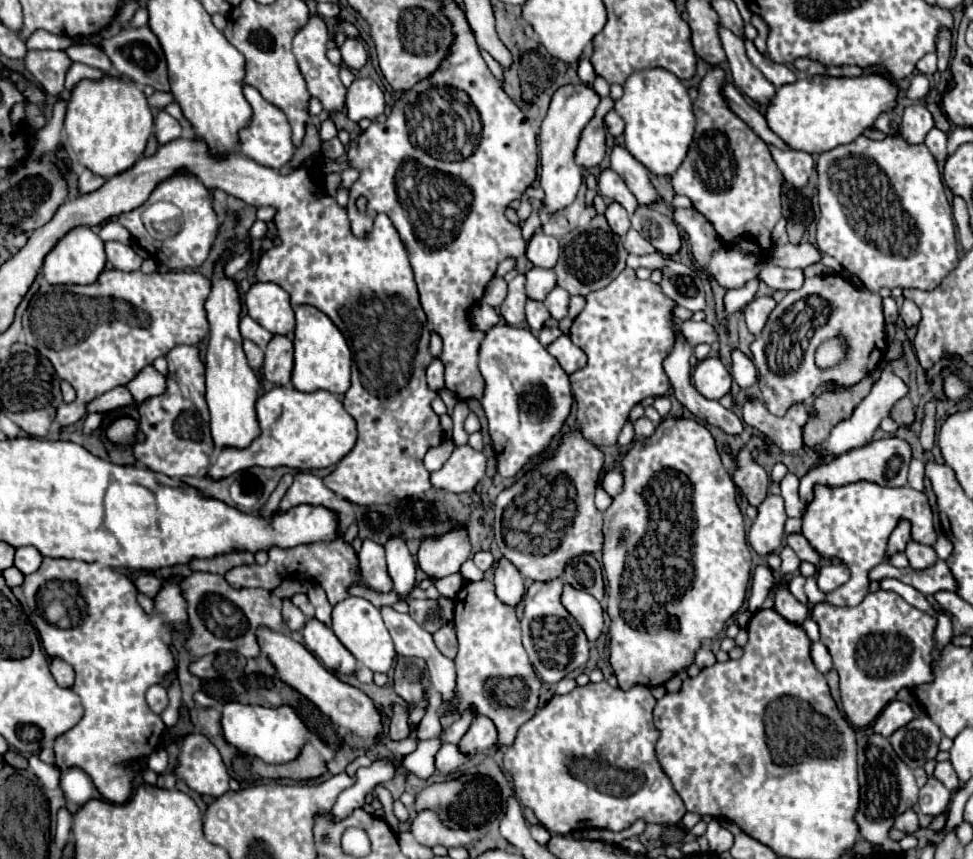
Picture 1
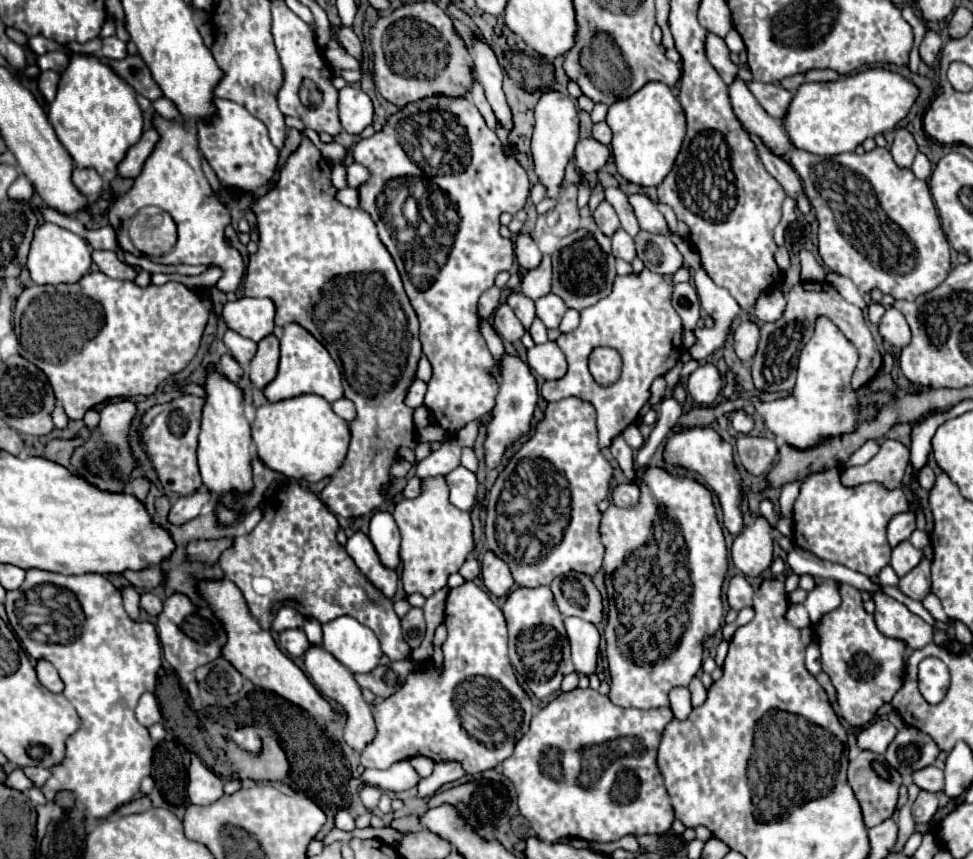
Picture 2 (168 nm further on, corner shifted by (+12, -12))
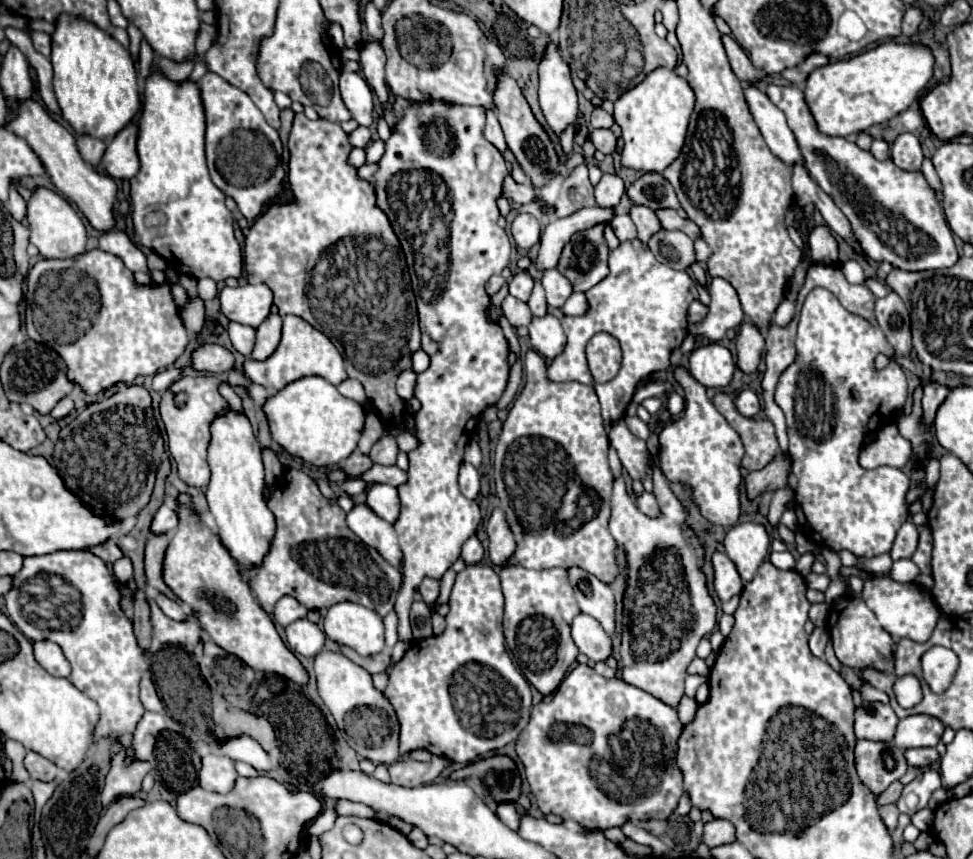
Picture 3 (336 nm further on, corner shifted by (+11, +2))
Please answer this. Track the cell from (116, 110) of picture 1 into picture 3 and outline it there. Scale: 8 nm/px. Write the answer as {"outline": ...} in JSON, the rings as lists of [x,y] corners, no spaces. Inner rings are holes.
{"outline":[[[62,15],[52,35],[50,61],[54,65],[54,91],[62,119],[76,131],[76,135],[90,135],[102,141],[112,139],[138,113],[140,93],[134,61],[106,31],[82,21],[80,17]]]}

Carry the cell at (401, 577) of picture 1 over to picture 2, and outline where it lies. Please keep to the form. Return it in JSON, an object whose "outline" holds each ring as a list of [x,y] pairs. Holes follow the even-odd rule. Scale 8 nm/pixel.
{"outline":[[[375,511],[373,513],[371,525],[369,525],[369,537],[371,537],[381,561],[387,567],[397,569],[401,535],[399,535],[397,523],[389,511]]]}

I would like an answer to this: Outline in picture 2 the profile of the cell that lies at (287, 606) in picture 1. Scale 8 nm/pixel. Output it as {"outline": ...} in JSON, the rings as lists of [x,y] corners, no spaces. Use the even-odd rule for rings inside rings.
{"outline":[[[287,629],[287,631],[279,633],[279,641],[281,641],[281,647],[289,655],[299,657],[299,659],[303,659],[305,651],[311,647],[309,645],[309,639],[307,639],[307,635],[305,635],[303,629]]]}

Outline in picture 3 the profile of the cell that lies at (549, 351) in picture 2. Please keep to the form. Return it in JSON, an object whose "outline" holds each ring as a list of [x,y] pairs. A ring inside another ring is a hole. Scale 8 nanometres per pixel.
{"outline":[[[554,315],[534,317],[528,325],[528,331],[534,351],[546,359],[558,357],[566,347],[566,335],[562,331],[560,321]]]}

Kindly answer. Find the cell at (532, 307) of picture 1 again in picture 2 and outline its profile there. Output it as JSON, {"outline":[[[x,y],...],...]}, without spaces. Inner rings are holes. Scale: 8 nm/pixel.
{"outline":[[[515,291],[509,293],[505,301],[515,311],[515,315],[523,323],[523,327],[527,329],[533,323],[533,319],[535,319],[535,305],[533,305],[533,301],[529,297],[521,295],[521,293],[515,293]]]}

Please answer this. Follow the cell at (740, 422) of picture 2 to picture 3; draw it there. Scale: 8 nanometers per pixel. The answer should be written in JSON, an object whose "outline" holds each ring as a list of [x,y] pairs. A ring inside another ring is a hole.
{"outline":[[[746,389],[742,391],[738,397],[736,397],[736,409],[744,415],[744,417],[754,417],[760,413],[760,401],[756,397],[756,393],[752,389]]]}

